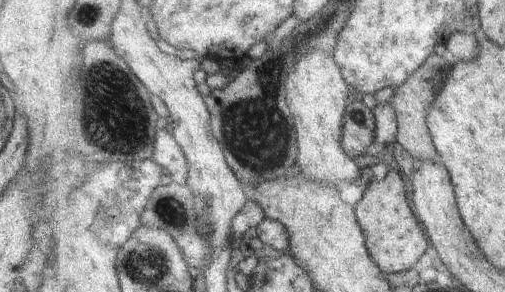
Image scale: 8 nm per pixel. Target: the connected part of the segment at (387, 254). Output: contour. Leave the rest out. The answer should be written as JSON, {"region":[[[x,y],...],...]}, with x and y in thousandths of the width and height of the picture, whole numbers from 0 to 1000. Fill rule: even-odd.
{"region":[[[784,572],[774,575],[766,613],[737,620],[721,678],[709,695],[705,729],[723,805],[729,808],[733,870],[766,942],[818,921],[838,866],[846,866],[850,825],[838,805],[830,740],[818,729],[810,702],[798,592]]]}

